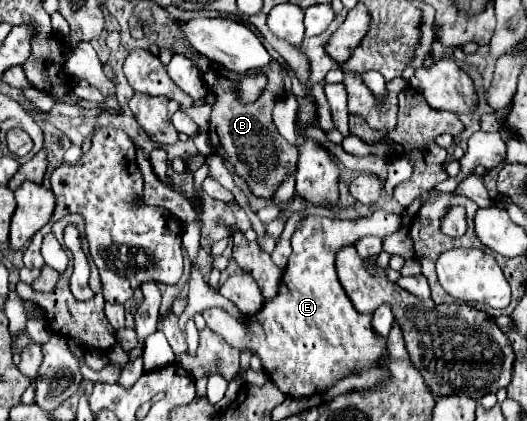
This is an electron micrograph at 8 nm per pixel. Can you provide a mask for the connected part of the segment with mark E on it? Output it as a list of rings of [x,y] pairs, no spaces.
[[[314,208],[306,214],[306,218],[302,220],[302,226],[292,236],[292,256],[288,260],[284,274],[282,274],[278,294],[272,300],[266,300],[264,306],[256,314],[242,316],[242,318],[236,318],[222,308],[206,308],[202,312],[206,326],[210,330],[220,334],[228,344],[232,344],[232,348],[236,348],[240,352],[250,350],[254,356],[258,356],[268,378],[286,396],[296,398],[296,400],[312,396],[314,392],[326,392],[338,380],[342,380],[346,376],[380,366],[380,356],[384,356],[384,352],[386,352],[386,338],[374,330],[372,314],[356,312],[356,308],[348,300],[342,284],[338,282],[338,276],[334,270],[334,256],[336,256],[338,248],[350,244],[350,232],[352,232],[350,226],[354,226],[354,242],[358,242],[362,236],[368,236],[368,234],[376,234],[376,236],[384,238],[398,230],[404,230],[404,220],[400,214],[390,214],[384,210],[376,210],[366,218],[338,220],[338,218],[320,216],[320,212]]]

